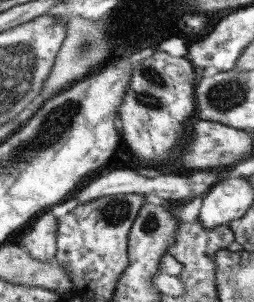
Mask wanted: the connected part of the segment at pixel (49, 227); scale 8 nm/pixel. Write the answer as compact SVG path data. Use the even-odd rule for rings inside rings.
M50 212L37 217L29 233L21 237L20 245L37 261L52 261L56 257L56 222Z

